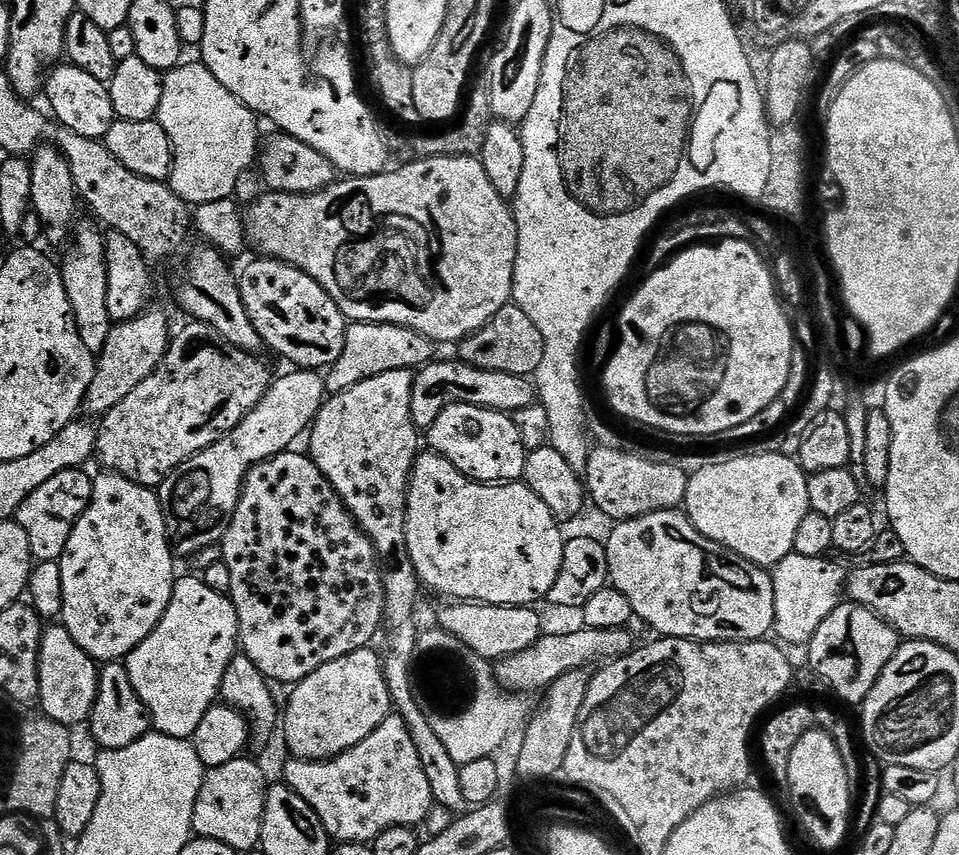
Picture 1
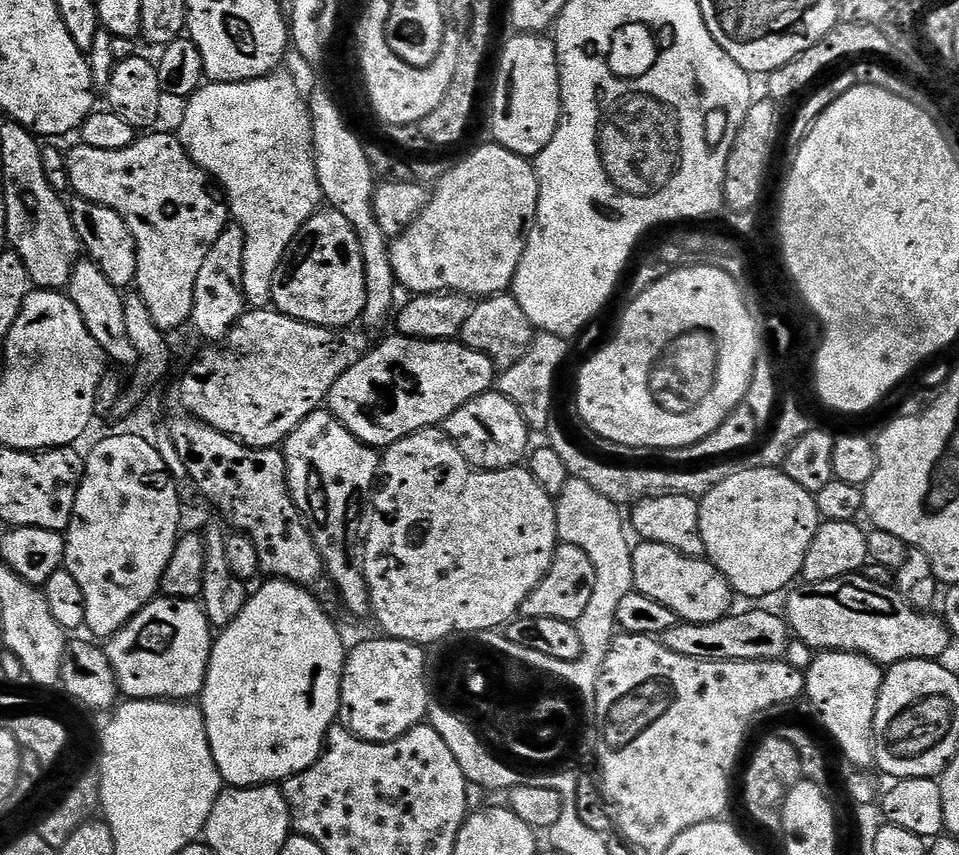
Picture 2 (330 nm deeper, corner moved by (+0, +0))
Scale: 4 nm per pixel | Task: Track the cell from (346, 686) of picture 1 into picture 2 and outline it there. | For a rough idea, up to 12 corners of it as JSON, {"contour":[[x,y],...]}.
{"contour":[[425,649],[347,653],[339,719],[385,744],[425,723]]}

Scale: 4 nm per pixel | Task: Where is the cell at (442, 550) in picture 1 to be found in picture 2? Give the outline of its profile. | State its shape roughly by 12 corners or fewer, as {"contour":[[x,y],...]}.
{"contour":[[439,427],[383,449],[372,616],[427,646],[503,629],[556,557],[527,467]]}

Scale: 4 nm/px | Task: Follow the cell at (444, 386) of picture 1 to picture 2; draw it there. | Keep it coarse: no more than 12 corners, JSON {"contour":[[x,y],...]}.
{"contour":[[392,334],[327,407],[377,450],[443,425],[498,369],[454,340]]}

